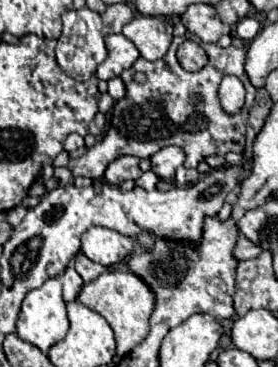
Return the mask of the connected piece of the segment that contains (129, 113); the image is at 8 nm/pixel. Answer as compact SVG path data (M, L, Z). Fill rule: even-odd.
M193 33L175 37L171 43L171 49L159 61L145 61L143 57L139 57L139 61L135 61L131 69L121 73L121 79L125 81L125 87L127 87L127 95L115 103L115 111L111 111L113 113L111 125L109 125L105 137L101 139L101 143L93 147L93 149L101 151L101 155L91 153L93 149L89 149L83 157L69 161L69 171L75 177L83 175L83 177L91 177L91 179L101 179L107 163L111 163L113 159L123 157L123 155L135 155L135 157L145 159L167 145L177 145L185 151L185 155L187 155L185 167L197 167L201 161L205 161L211 155L225 157L231 151L243 153L247 111L255 99L255 87L251 85L251 81L247 79L247 73L245 73L245 57L247 57L247 47L237 49L231 45L227 49L221 49L213 43L203 43ZM185 39L199 43L209 55L209 63L197 73L187 73L175 57L179 43L183 43ZM135 71L145 73L147 81L135 83L133 81ZM223 75L237 75L247 89L247 99L239 113L233 113L233 115L225 113L219 103L217 89L219 89ZM191 93L199 93L201 103L193 103L189 97ZM93 157L101 157L101 159L93 159Z

